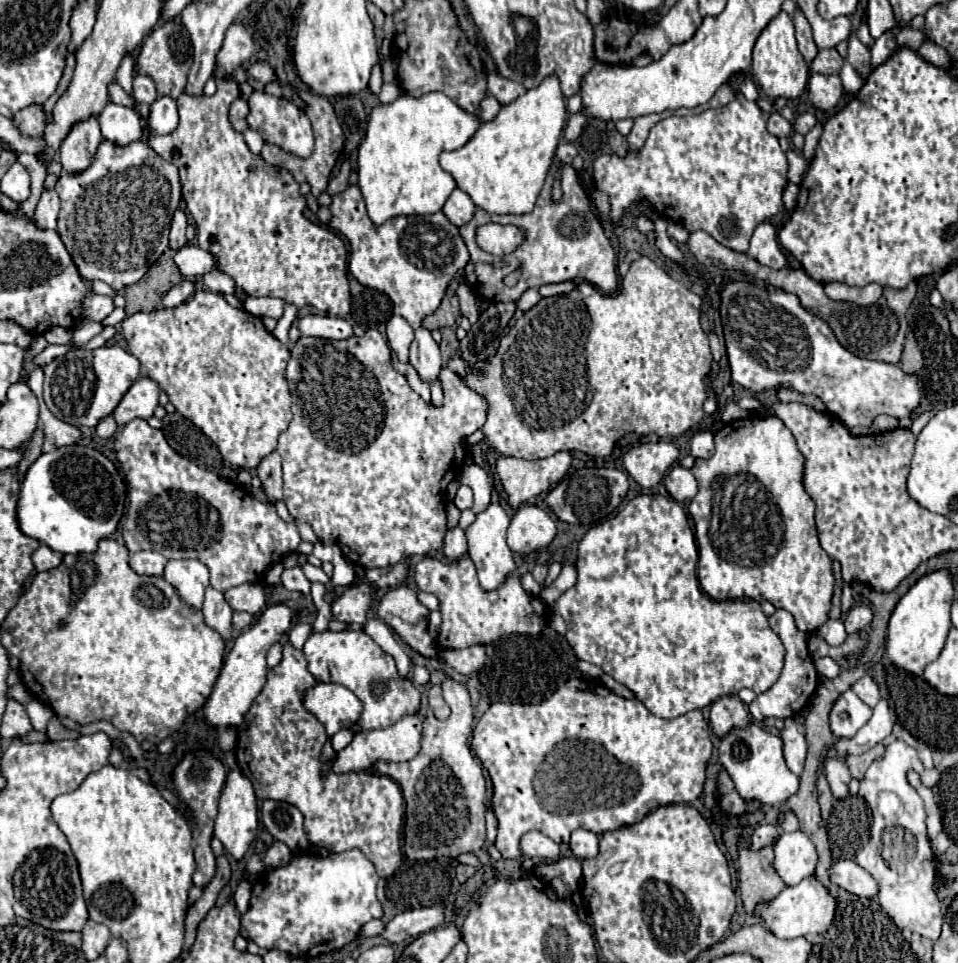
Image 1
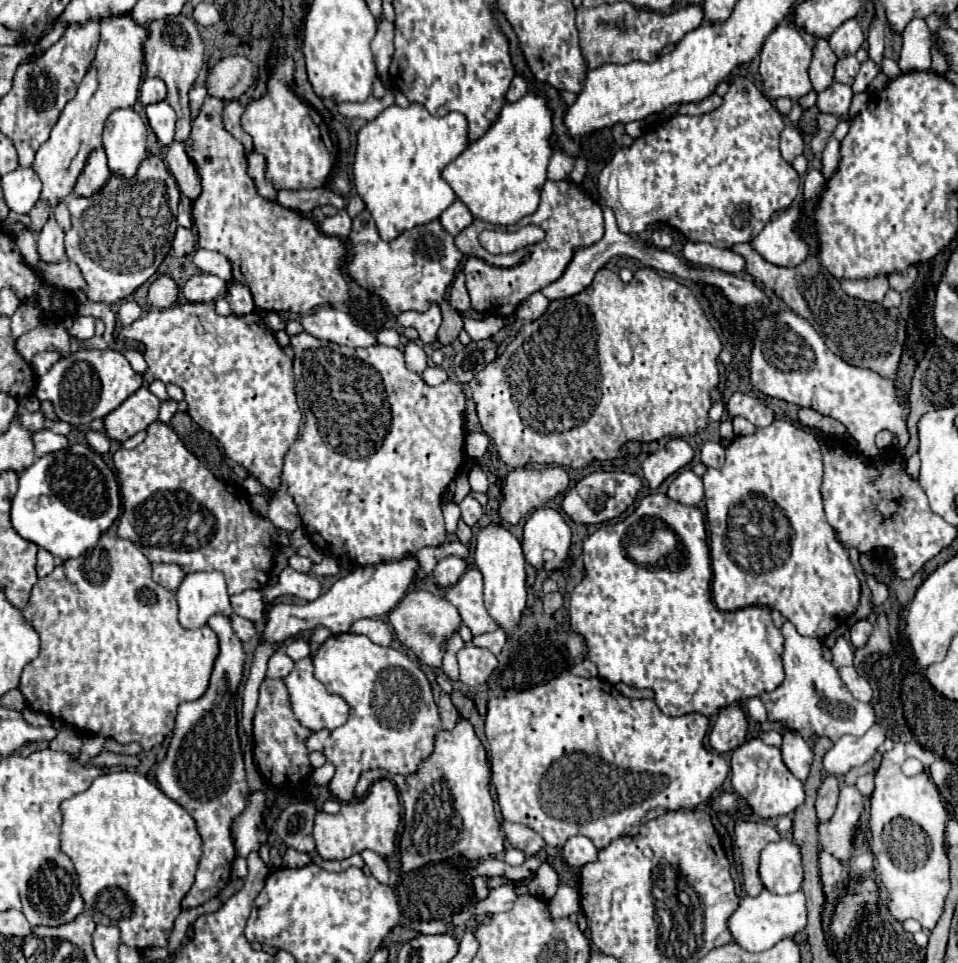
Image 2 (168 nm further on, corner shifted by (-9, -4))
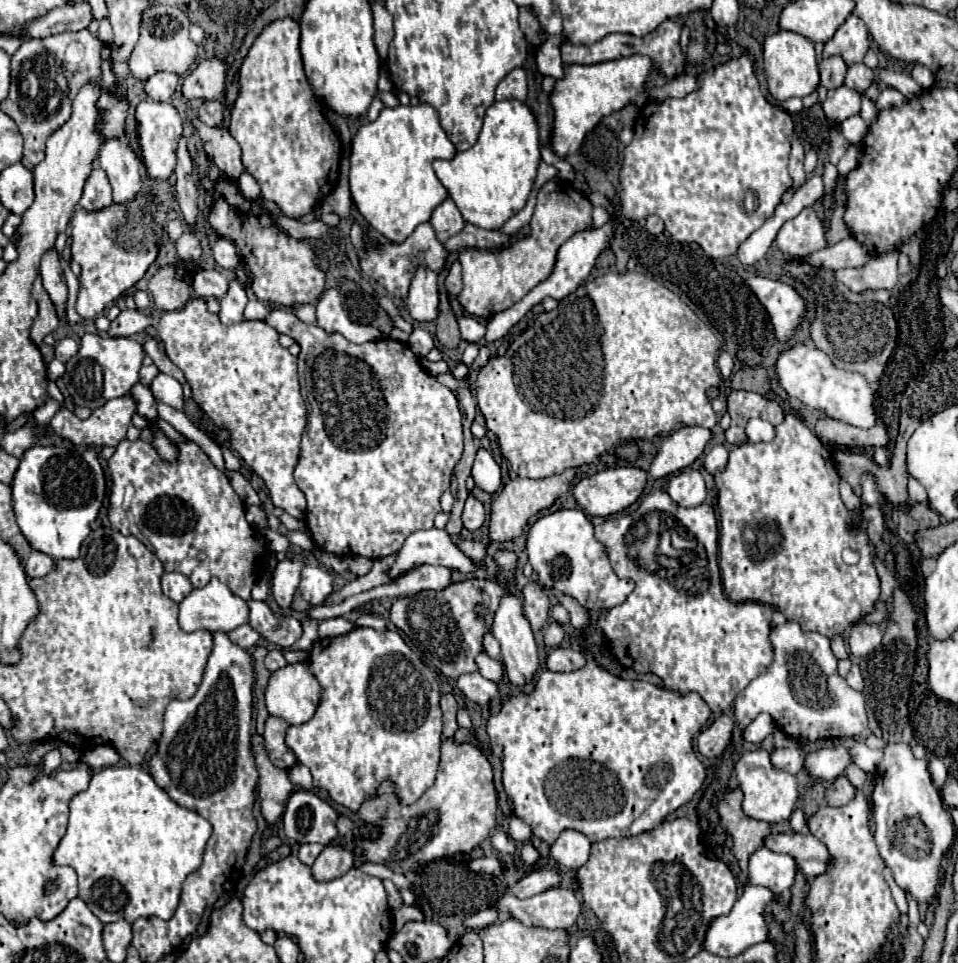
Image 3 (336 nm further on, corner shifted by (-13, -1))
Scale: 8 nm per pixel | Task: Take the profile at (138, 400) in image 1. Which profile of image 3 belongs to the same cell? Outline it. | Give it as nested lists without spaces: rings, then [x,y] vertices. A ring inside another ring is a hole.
[[[50,381],[48,385],[48,393],[52,399],[56,399],[60,403],[60,409],[58,413],[52,417],[52,429],[58,437],[74,443],[74,445],[80,445],[80,447],[116,447],[118,441],[122,441],[126,437],[126,429],[132,421],[132,415],[136,413],[136,405],[130,397],[118,397],[118,399],[112,399],[108,403],[104,403],[102,407],[94,409],[94,413],[88,417],[88,419],[78,419],[70,409],[66,409],[64,405],[64,395],[60,393],[60,389],[56,387],[54,381]]]

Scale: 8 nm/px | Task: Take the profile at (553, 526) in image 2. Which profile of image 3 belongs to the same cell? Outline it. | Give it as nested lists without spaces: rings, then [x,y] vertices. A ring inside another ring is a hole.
[[[562,509],[540,517],[528,531],[526,551],[544,591],[558,589],[560,593],[574,597],[588,611],[608,611],[618,603],[624,603],[634,589],[632,579],[618,579],[614,573],[606,547],[594,537],[594,525],[582,509]]]

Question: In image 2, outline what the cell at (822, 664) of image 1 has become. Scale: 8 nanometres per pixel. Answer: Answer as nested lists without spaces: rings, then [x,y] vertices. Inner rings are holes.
[[[852,666],[838,668],[838,674],[840,674],[842,682],[848,686],[848,690],[854,694],[854,698],[858,698],[862,702],[870,702],[872,700],[872,688],[870,688],[870,684],[862,676],[858,676]]]

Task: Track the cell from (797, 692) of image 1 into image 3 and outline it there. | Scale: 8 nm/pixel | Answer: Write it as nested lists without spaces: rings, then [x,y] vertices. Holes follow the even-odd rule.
[[[784,623],[774,625],[770,631],[770,643],[774,649],[774,661],[760,677],[752,679],[746,689],[742,689],[734,701],[734,721],[740,729],[746,729],[750,721],[756,719],[758,713],[768,713],[774,723],[784,729],[788,737],[798,743],[816,741],[816,739],[836,739],[844,735],[860,737],[868,729],[866,721],[866,701],[860,691],[854,691],[836,671],[836,657],[830,649],[830,639],[822,633],[804,633],[800,631],[798,623]]]

